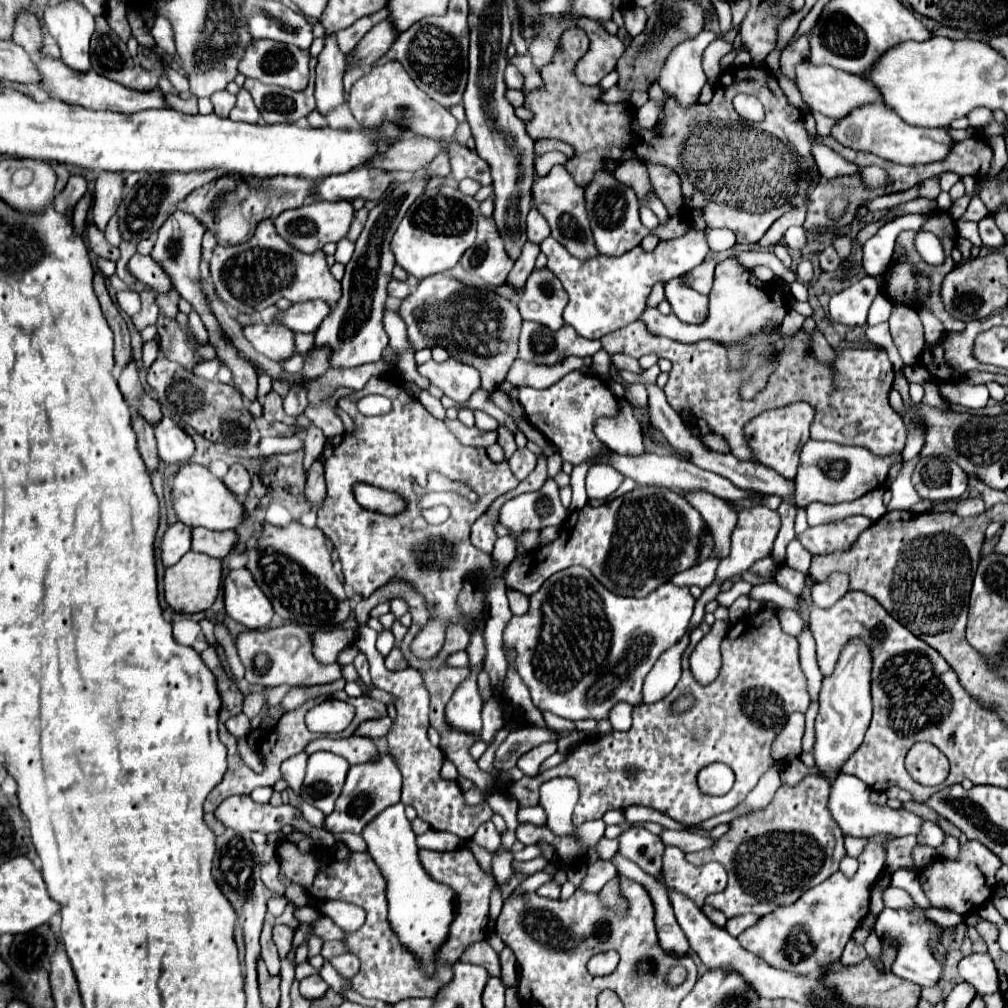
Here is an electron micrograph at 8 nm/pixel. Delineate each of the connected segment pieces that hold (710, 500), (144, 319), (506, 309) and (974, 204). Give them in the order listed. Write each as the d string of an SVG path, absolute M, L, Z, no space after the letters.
M689 490L689 494L685 494L685 498L689 500L689 504L693 508L697 508L701 512L701 516L707 520L711 534L713 534L713 550L709 558L717 558L723 560L729 556L729 548L731 548L731 534L735 530L737 524L737 510L733 510L729 506L729 502L713 496L711 492L705 490Z
M147 286L143 292L139 292L139 296L141 296L141 314L135 314L135 316L133 316L133 324L135 324L137 330L143 330L145 326L157 322L159 306L157 306L157 302L155 302L157 292L155 292L153 288Z
M433 274L421 280L417 290L403 300L399 316L405 320L409 340L417 350L443 346L453 358L479 370L483 390L497 390L517 358L521 330L517 304L493 290L467 286L449 274Z
M975 196L975 198L971 200L971 204L969 204L969 208L965 210L965 214L961 216L961 220L975 220L975 222L979 222L979 220L983 220L987 214L989 214L989 212L987 212L985 204L981 202L981 198Z

